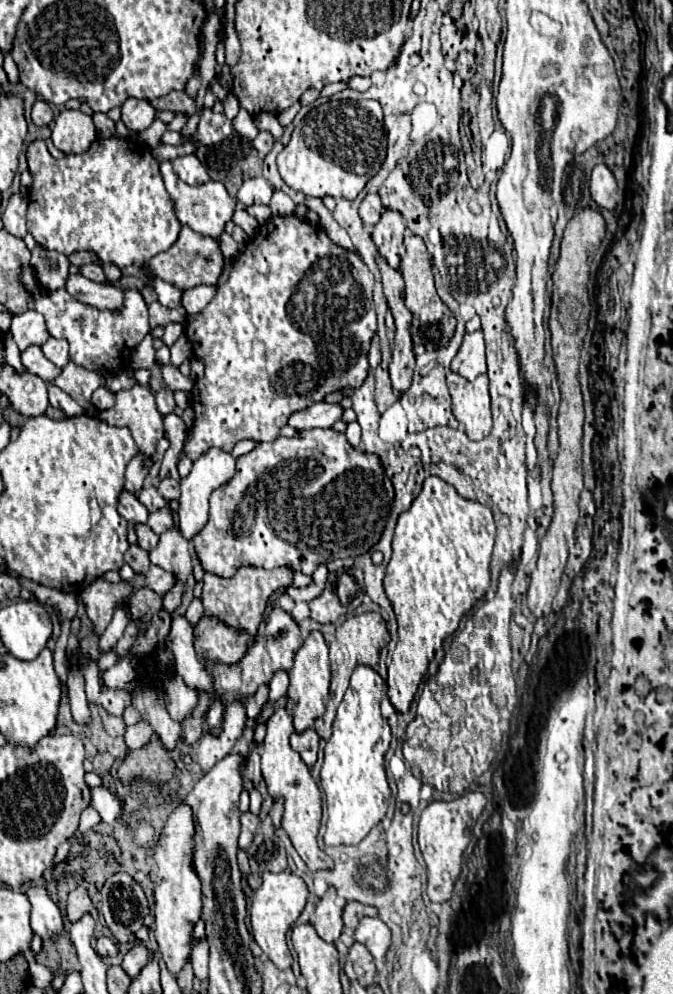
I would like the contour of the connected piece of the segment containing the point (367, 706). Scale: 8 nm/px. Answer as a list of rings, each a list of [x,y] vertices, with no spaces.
[[[358,665],[352,673],[350,687],[338,705],[334,733],[324,747],[320,785],[326,793],[328,823],[326,845],[358,845],[372,827],[376,827],[392,799],[384,773],[384,755],[390,747],[391,728],[380,713],[384,691],[382,677],[368,665]]]

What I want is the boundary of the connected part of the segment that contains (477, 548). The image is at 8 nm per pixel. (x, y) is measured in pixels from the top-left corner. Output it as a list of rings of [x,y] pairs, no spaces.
[[[428,477],[422,493],[412,507],[398,517],[398,525],[392,541],[392,559],[386,565],[384,589],[398,619],[398,645],[392,653],[392,665],[387,668],[387,695],[396,711],[406,713],[418,685],[428,669],[435,652],[442,647],[444,639],[458,629],[460,619],[470,611],[490,587],[490,555],[494,546],[496,525],[492,511],[478,503],[464,499],[440,477]]]

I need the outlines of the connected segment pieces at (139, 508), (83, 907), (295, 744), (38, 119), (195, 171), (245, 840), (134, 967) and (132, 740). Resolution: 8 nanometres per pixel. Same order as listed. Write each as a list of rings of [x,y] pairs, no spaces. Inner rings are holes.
[[[122,491],[122,495],[120,495],[118,513],[120,513],[128,523],[146,523],[146,519],[148,519],[146,507],[136,499],[134,493],[128,493],[128,491]]]
[[[80,881],[76,885],[74,891],[70,891],[68,895],[68,905],[66,905],[66,917],[68,921],[78,921],[84,913],[92,913],[94,911],[94,905],[88,897],[88,889],[86,889],[86,883]]]
[[[308,729],[304,733],[294,733],[290,737],[290,743],[292,743],[292,749],[302,757],[302,761],[312,767],[316,763],[316,753],[318,753],[318,733],[314,729]]]
[[[38,99],[34,103],[34,107],[32,107],[32,123],[38,125],[38,127],[42,127],[42,125],[50,125],[50,121],[52,121],[52,109],[50,109],[50,105],[46,101]]]
[[[184,155],[184,157],[178,157],[172,161],[172,167],[174,167],[174,173],[186,181],[188,185],[200,185],[204,181],[210,181],[204,165],[198,161],[196,155]]]
[[[248,811],[248,813],[242,813],[240,821],[242,821],[242,833],[240,833],[238,845],[240,845],[240,849],[248,849],[248,845],[250,845],[252,839],[254,839],[254,833],[256,833],[256,829],[258,829],[258,817]]]
[[[136,943],[126,955],[124,955],[124,961],[122,961],[122,967],[124,971],[130,975],[130,977],[136,977],[136,973],[140,973],[140,969],[150,961],[150,951],[146,945],[142,943]]]
[[[138,721],[136,725],[126,727],[126,731],[124,731],[124,741],[126,741],[126,745],[128,745],[130,749],[138,749],[138,747],[142,747],[144,743],[150,741],[152,731],[154,731],[154,729],[150,727],[148,721]]]

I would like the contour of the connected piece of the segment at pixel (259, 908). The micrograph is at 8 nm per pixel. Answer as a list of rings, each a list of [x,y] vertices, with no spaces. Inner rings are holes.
[[[292,871],[264,873],[262,887],[252,897],[252,903],[248,909],[252,919],[252,937],[278,969],[290,969],[292,965],[292,955],[286,945],[286,931],[294,925],[294,921],[304,911],[306,899],[308,899],[306,883],[302,881],[302,877],[294,875]]]

